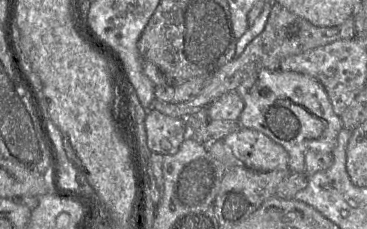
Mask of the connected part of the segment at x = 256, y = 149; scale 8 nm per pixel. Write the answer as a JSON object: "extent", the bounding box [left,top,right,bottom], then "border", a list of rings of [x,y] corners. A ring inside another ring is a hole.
{"extent":[224,127,289,172],"border":[[[242,127],[224,137],[235,158],[244,166],[268,172],[288,168],[289,154],[262,132]]]}

